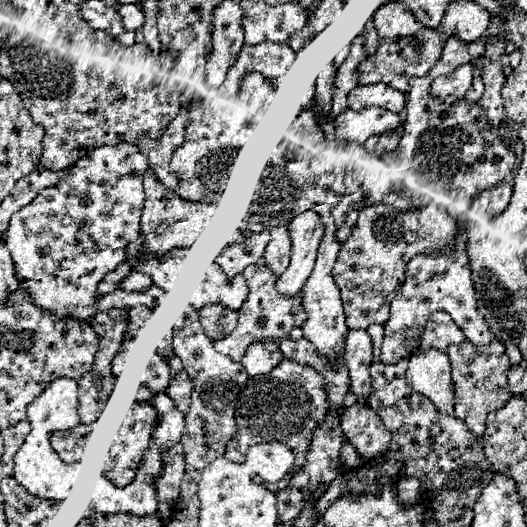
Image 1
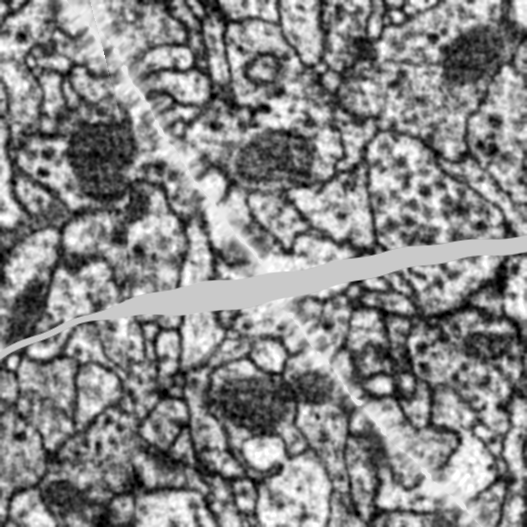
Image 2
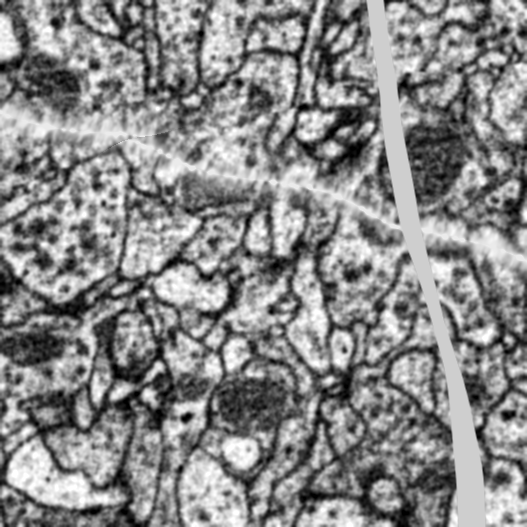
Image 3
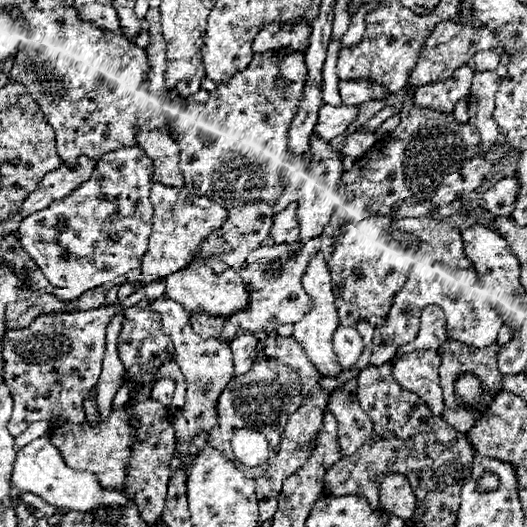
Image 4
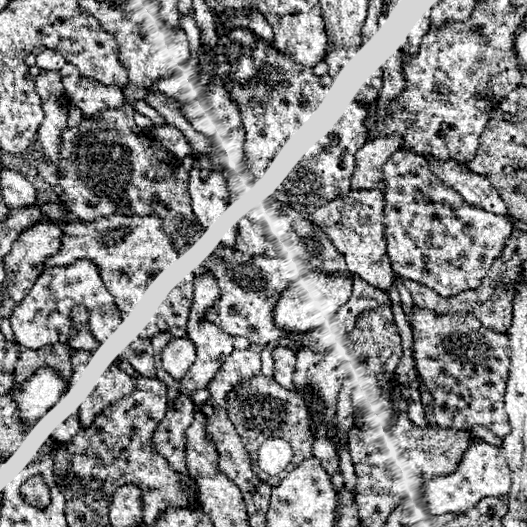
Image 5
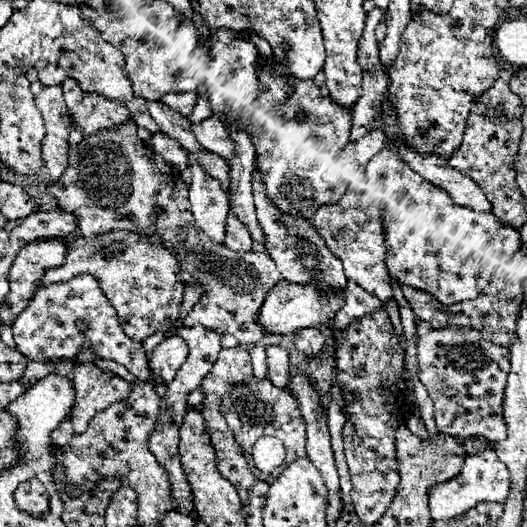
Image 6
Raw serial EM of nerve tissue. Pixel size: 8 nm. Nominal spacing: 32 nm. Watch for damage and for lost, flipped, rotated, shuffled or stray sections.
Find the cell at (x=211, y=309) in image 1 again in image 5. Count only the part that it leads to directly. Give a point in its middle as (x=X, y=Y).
(x=322, y=340)

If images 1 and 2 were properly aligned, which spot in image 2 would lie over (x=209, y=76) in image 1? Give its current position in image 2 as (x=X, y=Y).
(x=315, y=56)

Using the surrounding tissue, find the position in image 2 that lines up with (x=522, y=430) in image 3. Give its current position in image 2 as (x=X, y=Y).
(x=8, y=454)

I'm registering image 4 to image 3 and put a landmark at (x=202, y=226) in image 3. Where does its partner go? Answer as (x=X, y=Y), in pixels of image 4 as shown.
(x=230, y=219)

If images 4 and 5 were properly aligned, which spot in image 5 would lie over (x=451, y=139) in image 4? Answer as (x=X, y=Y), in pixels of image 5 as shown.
(x=83, y=138)

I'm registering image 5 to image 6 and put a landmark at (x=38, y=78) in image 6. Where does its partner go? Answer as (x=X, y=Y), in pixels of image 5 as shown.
(x=38, y=64)

